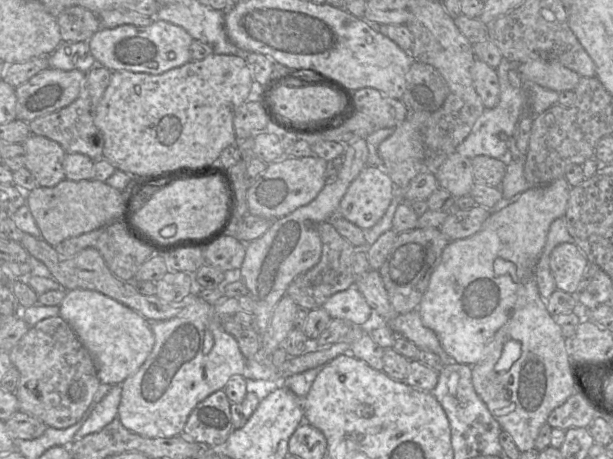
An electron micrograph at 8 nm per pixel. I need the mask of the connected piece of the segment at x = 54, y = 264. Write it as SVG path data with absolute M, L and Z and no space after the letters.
M27 233L24 234L19 243L33 258L46 266L51 277L66 291L84 289L100 292L140 313L148 321L169 320L177 316L185 307L187 299L177 303L167 303L157 296L142 295L134 282L126 282L117 278L109 270L103 257L95 248L85 248L73 257L65 258L44 239L36 238Z

